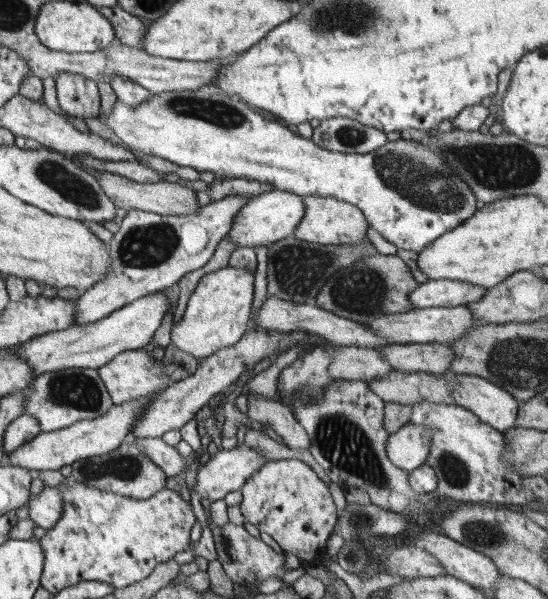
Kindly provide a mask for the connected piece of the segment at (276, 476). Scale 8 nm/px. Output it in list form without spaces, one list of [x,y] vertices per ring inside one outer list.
[[[268,462],[254,476],[250,476],[250,480],[246,480],[240,492],[240,512],[244,520],[248,520],[260,532],[272,536],[284,554],[290,552],[300,560],[310,562],[326,550],[326,544],[334,532],[336,508],[324,482],[320,482],[320,478],[304,462]]]

